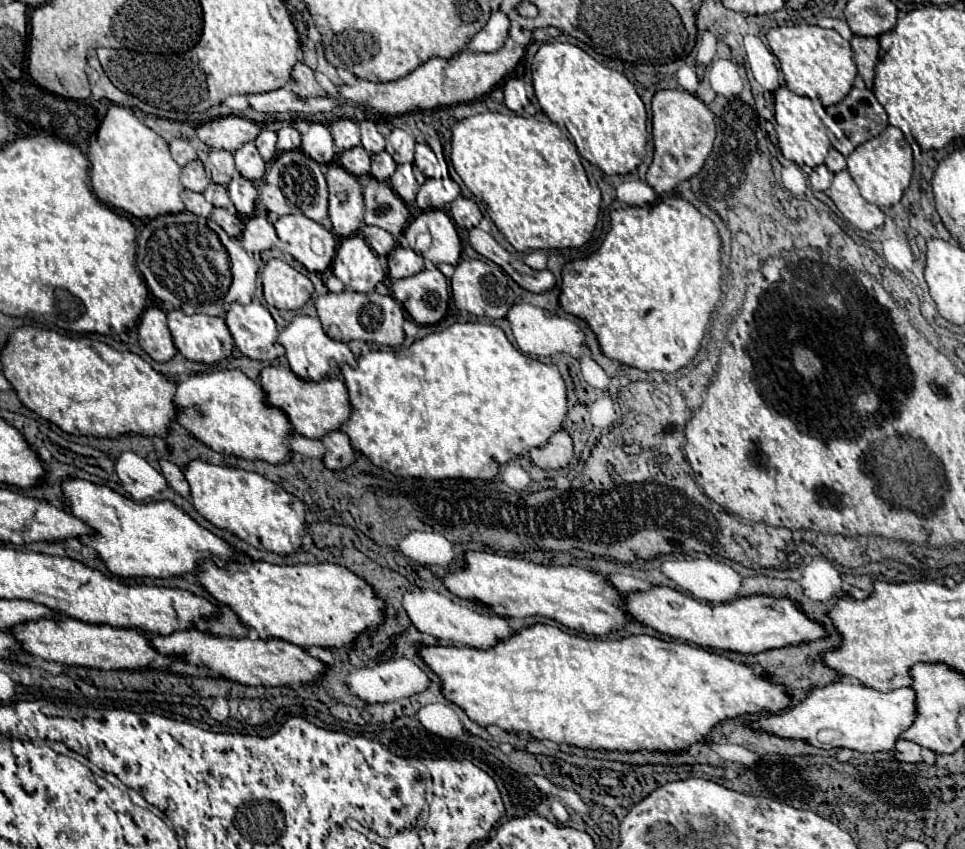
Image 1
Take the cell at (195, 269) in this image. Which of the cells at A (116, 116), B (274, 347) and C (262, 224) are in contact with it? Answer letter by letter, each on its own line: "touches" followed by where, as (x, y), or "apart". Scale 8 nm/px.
A: touches (164, 214)
B: touches (237, 302)
C: touches (242, 245)

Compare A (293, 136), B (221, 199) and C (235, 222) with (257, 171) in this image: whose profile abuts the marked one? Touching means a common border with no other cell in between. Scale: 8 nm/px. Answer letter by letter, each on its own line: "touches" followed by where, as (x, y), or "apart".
A: apart
B: apart
C: apart

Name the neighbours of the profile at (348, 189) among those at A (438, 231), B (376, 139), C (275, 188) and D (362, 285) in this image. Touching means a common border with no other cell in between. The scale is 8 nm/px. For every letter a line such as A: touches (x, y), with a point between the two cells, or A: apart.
A: apart
B: apart
C: touches (328, 192)
D: touches (348, 236)

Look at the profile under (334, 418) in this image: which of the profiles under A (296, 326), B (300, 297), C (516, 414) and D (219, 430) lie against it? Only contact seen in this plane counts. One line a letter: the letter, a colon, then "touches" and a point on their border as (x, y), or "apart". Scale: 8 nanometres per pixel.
A: touches (310, 380)
B: apart
C: touches (348, 401)
D: touches (274, 406)

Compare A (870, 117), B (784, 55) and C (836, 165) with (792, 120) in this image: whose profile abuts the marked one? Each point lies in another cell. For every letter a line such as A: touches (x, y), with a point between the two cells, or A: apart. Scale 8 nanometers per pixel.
A: touches (827, 127)
B: touches (803, 95)
C: touches (827, 155)

